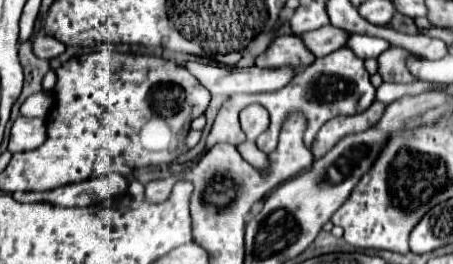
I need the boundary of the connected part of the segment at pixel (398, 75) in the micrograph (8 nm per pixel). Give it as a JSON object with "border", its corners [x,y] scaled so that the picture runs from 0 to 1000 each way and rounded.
{"border":[[[865,174],[861,189],[852,189],[848,205],[834,212],[834,280],[843,288],[843,303],[865,303],[865,311],[914,311],[918,295],[901,273],[892,227],[905,197]]]}

